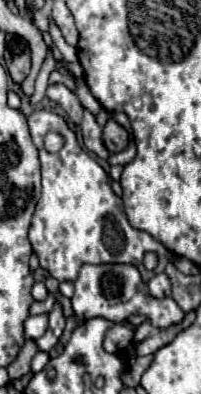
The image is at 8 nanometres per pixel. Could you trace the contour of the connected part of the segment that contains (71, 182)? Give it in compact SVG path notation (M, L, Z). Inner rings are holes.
M44 109L28 115L28 127L42 163L42 197L30 225L30 243L38 255L40 267L60 283L76 281L84 263L132 263L140 269L144 281L150 281L156 273L164 271L170 251L160 245L160 241L128 223L124 203L114 195L106 171L78 145L74 129L58 113ZM50 129L66 137L66 145L58 153L44 151L44 135ZM148 251L158 255L158 267L152 271L144 267L144 255Z

